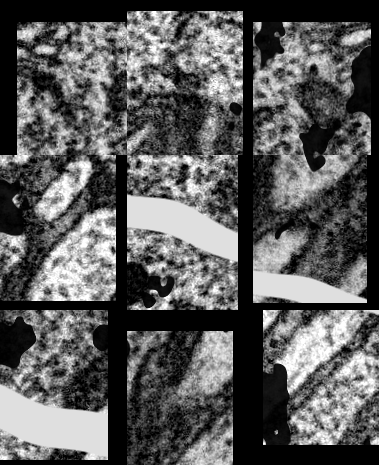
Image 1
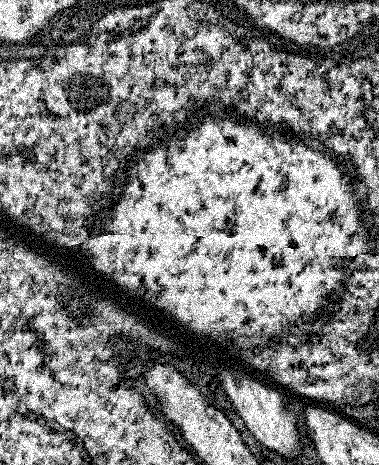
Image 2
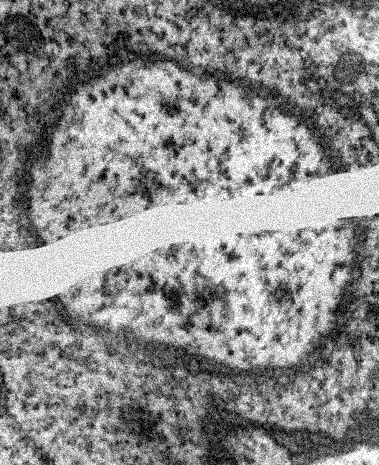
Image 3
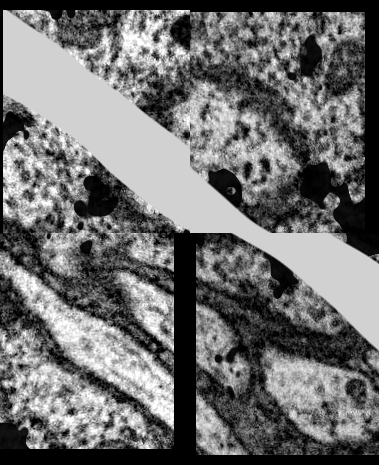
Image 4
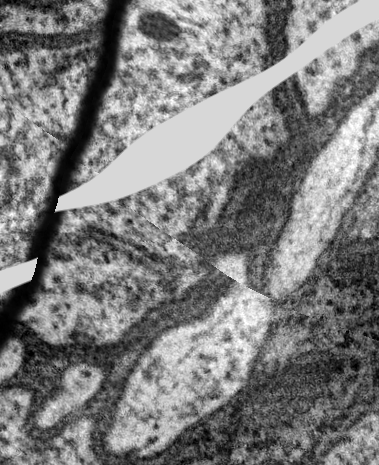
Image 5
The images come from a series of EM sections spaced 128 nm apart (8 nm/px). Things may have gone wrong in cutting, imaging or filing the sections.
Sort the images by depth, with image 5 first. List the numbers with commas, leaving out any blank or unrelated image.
5, 1, 4, 2, 3

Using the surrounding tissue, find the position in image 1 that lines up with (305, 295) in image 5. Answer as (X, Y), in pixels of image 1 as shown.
(276, 327)

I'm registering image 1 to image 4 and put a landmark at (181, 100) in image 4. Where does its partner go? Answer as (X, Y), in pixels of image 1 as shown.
(200, 289)

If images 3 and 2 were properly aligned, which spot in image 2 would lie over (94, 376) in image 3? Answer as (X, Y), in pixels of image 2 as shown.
(130, 330)

